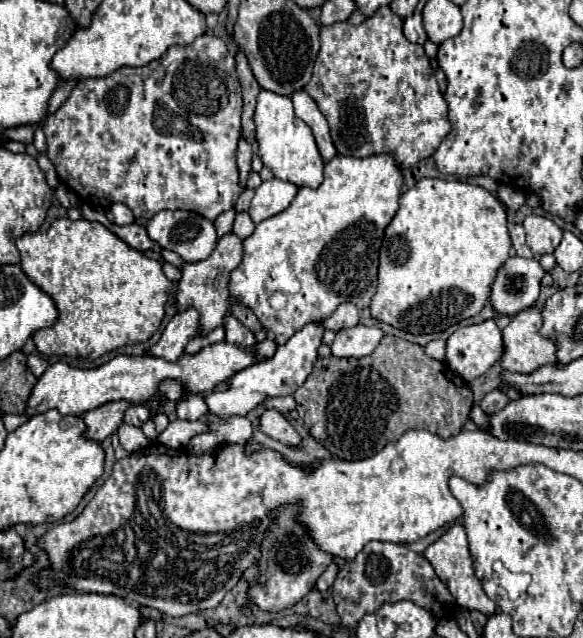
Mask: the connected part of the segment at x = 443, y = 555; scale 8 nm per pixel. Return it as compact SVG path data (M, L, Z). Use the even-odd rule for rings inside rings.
M452 524L434 544L430 544L424 552L424 558L436 568L436 574L438 578L448 586L448 590L452 592L452 596L456 598L458 606L462 608L468 608L468 610L478 610L482 614L494 614L496 610L496 602L490 600L484 590L482 590L482 584L480 580L476 578L474 574L474 568L472 568L472 556L470 556L470 550L468 550L468 540L466 540L466 532L464 532L464 526L462 524Z

